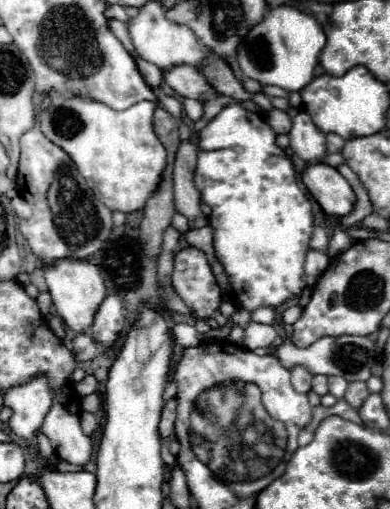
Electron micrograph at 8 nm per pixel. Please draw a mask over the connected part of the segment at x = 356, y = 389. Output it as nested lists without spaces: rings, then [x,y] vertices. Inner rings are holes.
[[[355,381],[355,383],[349,383],[349,389],[347,389],[347,393],[345,393],[343,399],[345,399],[351,407],[359,409],[359,407],[363,405],[363,401],[365,401],[367,395],[369,395],[369,391],[367,391],[365,383],[363,383],[363,381]]]

